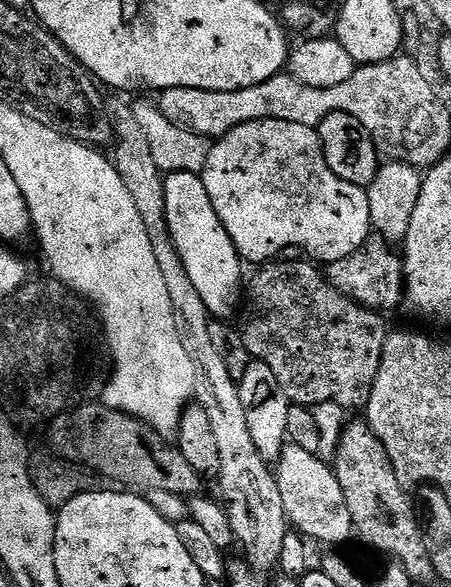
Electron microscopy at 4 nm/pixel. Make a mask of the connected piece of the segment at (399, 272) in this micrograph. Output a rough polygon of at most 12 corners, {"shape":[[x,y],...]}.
{"shape":[[382,236],[325,265],[340,294],[373,312],[404,304],[406,266]]}

